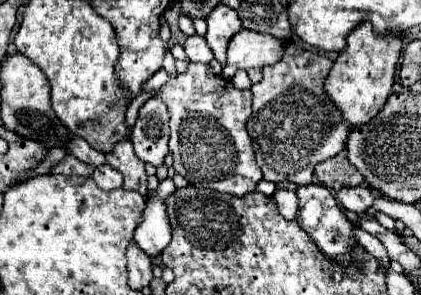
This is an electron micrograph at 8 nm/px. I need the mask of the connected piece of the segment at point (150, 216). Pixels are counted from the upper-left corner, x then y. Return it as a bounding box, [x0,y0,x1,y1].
[136,178,174,256]

